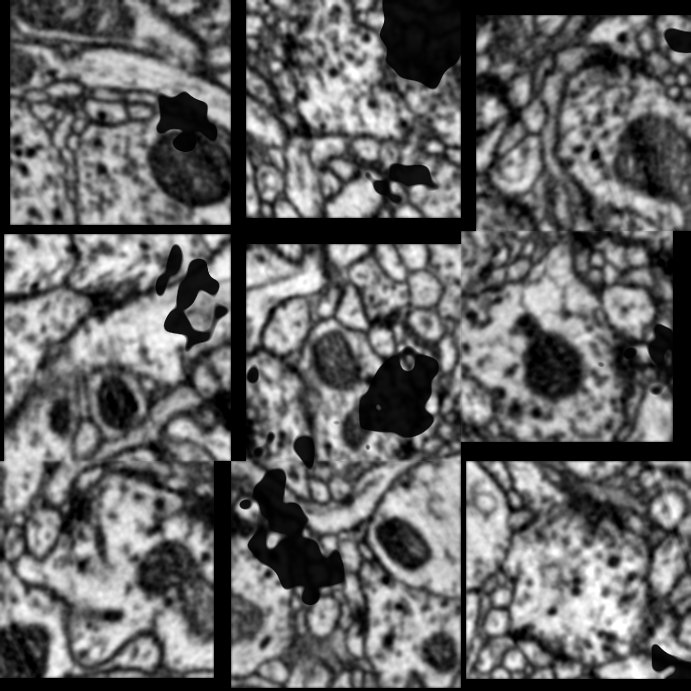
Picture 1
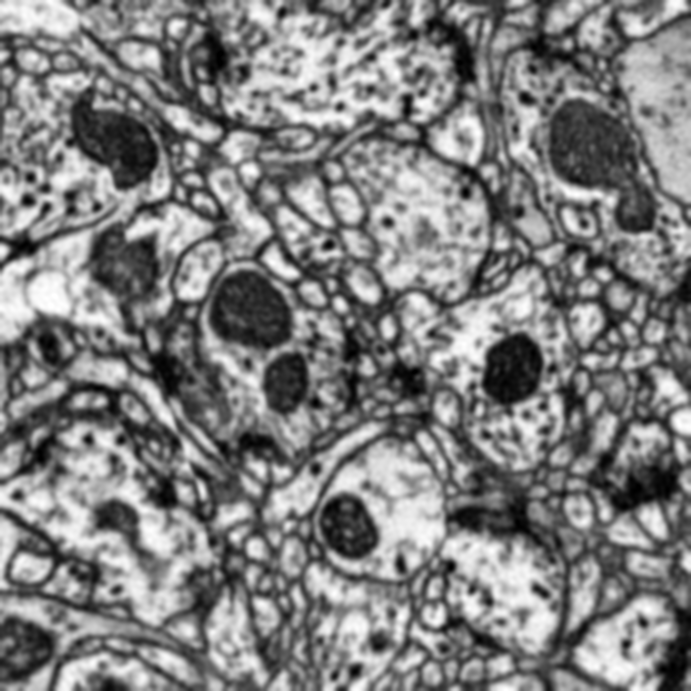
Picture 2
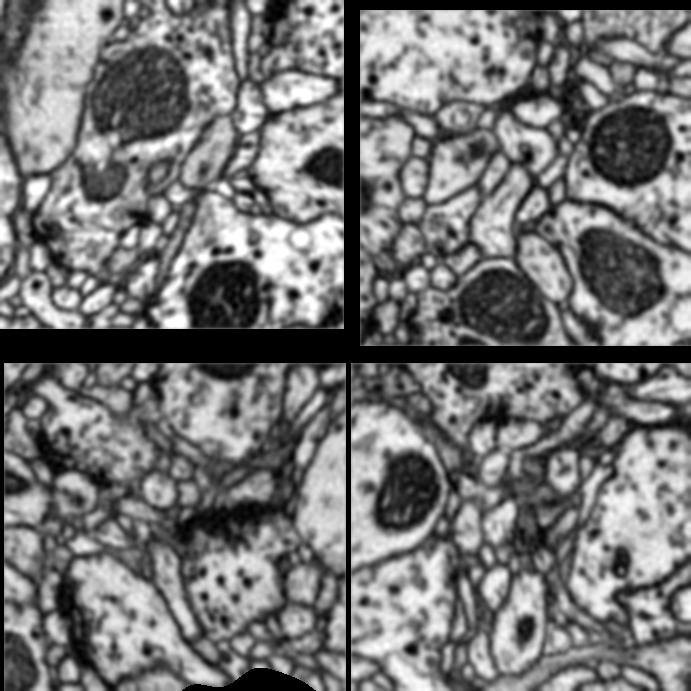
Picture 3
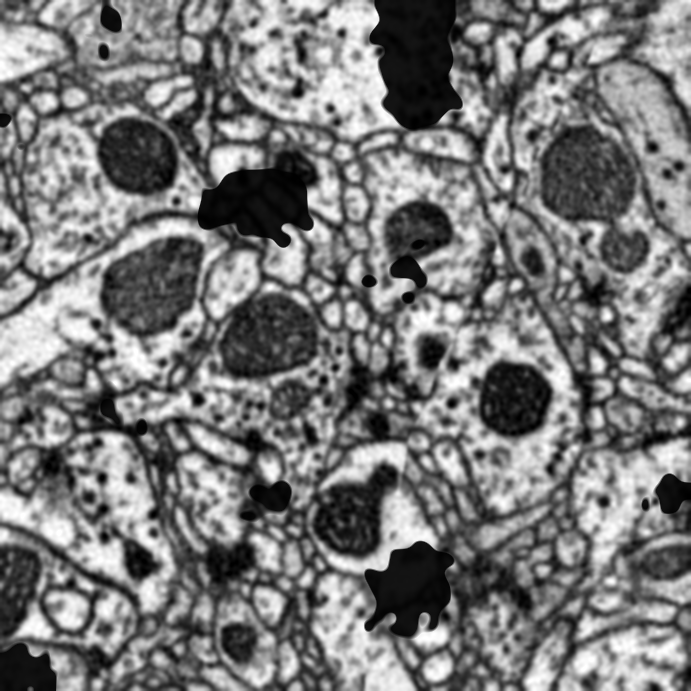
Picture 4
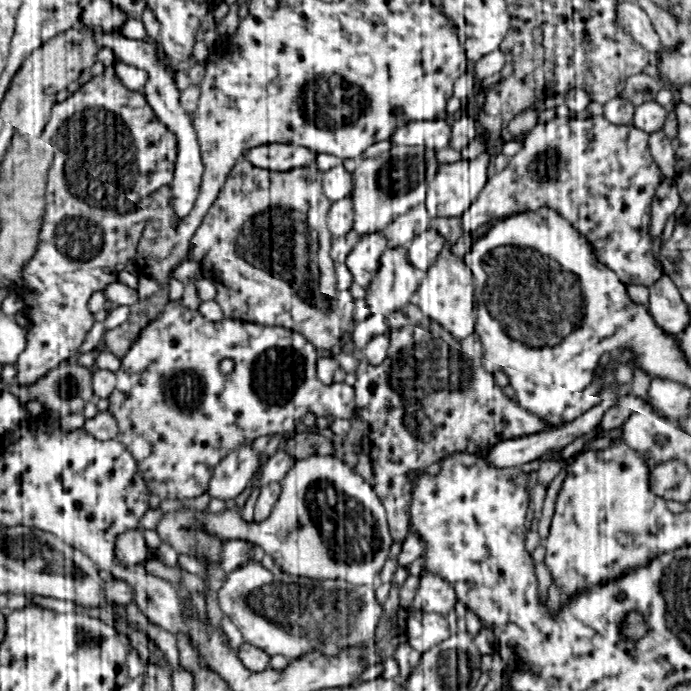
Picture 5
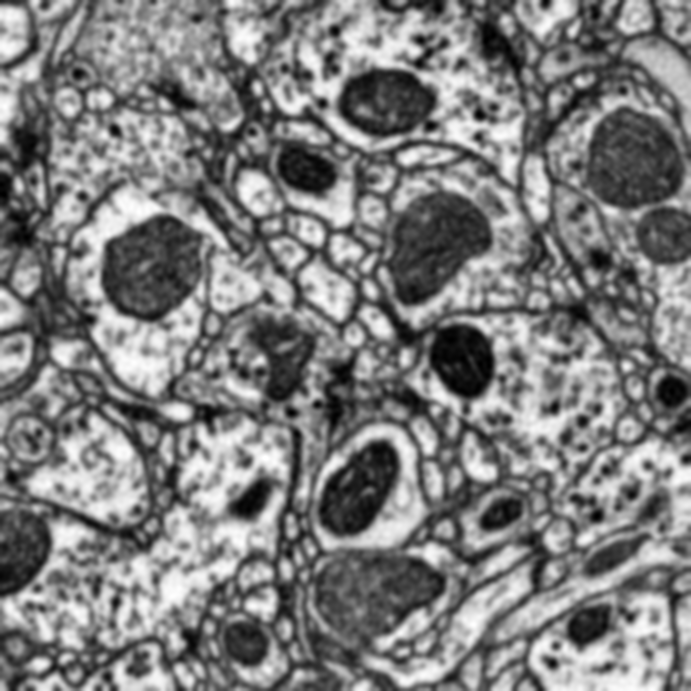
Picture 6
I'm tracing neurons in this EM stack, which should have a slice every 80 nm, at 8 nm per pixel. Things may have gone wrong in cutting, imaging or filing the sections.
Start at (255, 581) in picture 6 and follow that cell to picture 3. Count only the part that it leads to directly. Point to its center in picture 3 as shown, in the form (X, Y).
(499, 525)

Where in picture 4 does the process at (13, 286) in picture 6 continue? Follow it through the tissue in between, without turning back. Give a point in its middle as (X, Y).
(10, 296)

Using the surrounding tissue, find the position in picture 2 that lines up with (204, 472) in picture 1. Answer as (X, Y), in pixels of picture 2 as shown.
(157, 433)

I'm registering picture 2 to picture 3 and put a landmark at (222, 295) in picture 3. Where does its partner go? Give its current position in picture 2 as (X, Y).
(514, 365)

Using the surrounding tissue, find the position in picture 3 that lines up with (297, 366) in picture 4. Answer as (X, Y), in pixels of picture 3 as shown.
(473, 335)

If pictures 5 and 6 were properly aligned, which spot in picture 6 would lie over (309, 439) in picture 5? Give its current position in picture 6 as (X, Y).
(399, 405)

